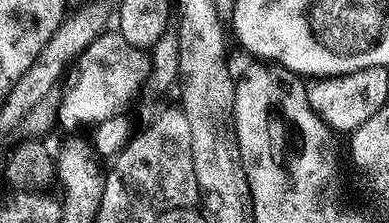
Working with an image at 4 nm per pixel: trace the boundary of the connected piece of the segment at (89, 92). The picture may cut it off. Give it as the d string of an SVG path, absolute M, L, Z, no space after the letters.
M103 32L95 38L87 50L79 57L80 72L76 76L76 83L72 86L72 91L65 96L64 102L58 106L58 122L62 127L72 130L79 122L85 122L89 128L95 127L97 123L107 118L119 115L132 102L132 97L144 86L144 81L148 82L153 77L154 65L147 49L135 46L127 42L119 32Z

